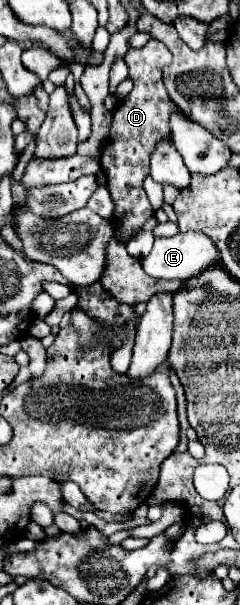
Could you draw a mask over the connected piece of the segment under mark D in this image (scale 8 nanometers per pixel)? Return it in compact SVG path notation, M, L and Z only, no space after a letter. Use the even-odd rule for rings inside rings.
M152 39L140 49L130 49L124 55L124 61L130 69L128 77L134 81L134 89L112 111L112 129L108 141L100 151L100 165L108 177L106 187L116 205L116 229L120 233L134 233L144 225L144 221L152 217L152 207L142 183L150 175L150 155L156 147L156 141L172 139L168 117L172 115L172 109L176 109L176 105L168 97L168 91L162 83L162 69L172 61L172 53L164 43Z

